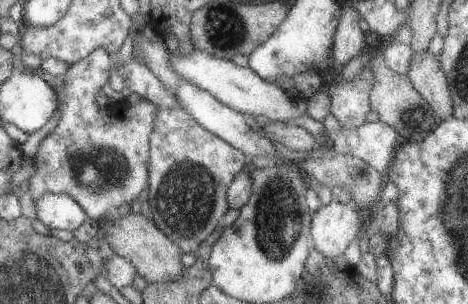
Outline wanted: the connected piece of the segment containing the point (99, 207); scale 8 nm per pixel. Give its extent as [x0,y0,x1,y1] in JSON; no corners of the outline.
[28,41,155,221]

